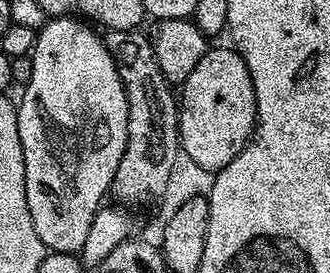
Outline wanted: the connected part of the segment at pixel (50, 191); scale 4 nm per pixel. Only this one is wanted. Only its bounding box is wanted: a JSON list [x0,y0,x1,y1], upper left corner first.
[17,16,128,255]

